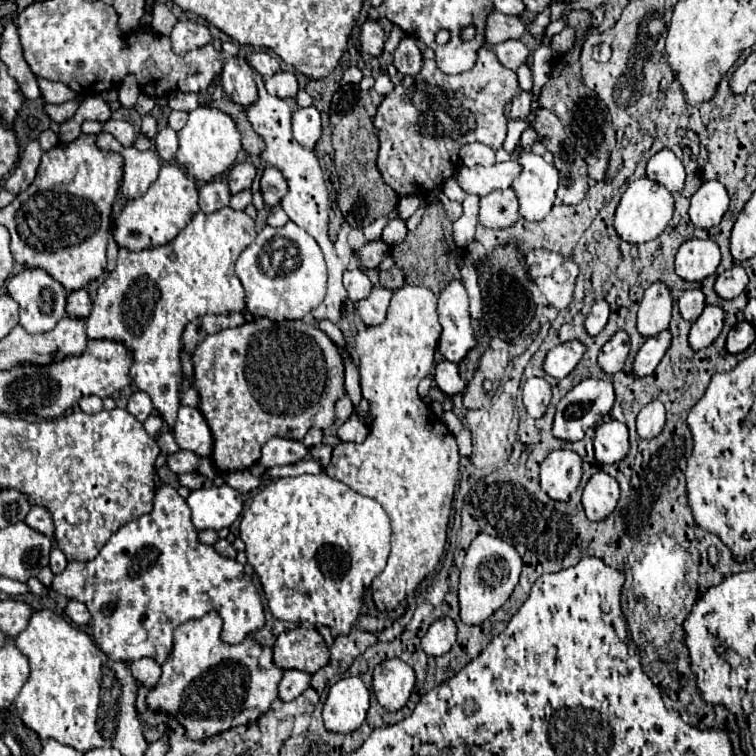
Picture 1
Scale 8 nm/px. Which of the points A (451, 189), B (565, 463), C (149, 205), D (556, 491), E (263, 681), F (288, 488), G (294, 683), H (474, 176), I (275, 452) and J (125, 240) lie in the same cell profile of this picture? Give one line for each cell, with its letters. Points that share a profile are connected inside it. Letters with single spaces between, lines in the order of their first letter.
A
B D
C J
E
F
G
H
I

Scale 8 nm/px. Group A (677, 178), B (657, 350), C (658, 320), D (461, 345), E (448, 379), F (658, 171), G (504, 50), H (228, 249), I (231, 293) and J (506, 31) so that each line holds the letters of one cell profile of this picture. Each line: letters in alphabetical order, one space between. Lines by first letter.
A F
B
C
D
E
G
H I
J

